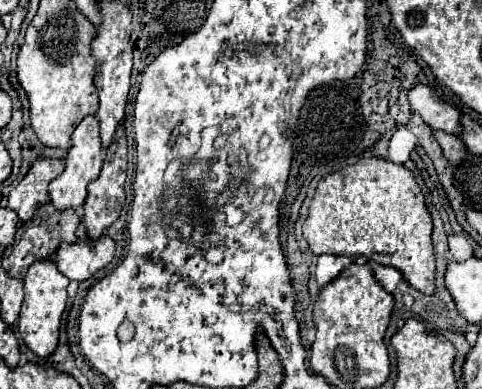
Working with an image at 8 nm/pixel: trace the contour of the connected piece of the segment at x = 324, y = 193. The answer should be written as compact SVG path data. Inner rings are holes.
M368 157L322 177L312 197L308 217L302 225L302 233L312 253L316 255L322 253L346 255L346 257L364 255L370 261L400 269L406 281L424 295L430 295L434 291L434 251L430 239L432 219L424 205L424 195L418 183L414 181L414 175L404 165L392 163L382 157Z

